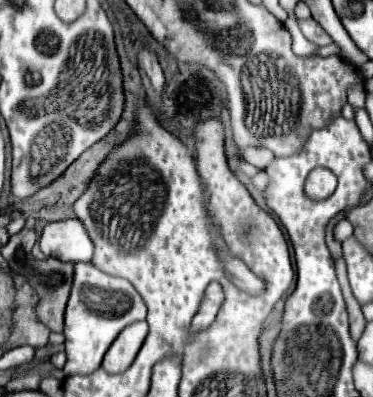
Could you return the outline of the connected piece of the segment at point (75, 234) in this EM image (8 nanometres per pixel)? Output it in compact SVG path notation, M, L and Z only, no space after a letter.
M64 219L48 223L40 235L40 249L44 255L62 261L92 261L94 245L80 219Z

